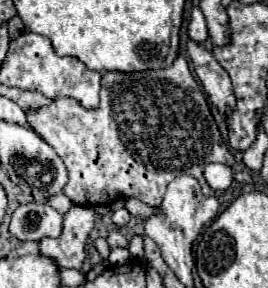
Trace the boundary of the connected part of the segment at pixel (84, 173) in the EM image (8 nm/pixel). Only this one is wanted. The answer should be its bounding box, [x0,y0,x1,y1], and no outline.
[26,56,234,206]

